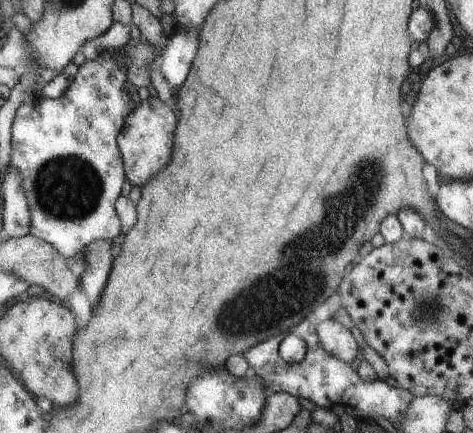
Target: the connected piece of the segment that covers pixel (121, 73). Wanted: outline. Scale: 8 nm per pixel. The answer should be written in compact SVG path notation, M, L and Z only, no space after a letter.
M103 50L101 54L98 54L91 61L83 61L78 67L76 74L69 81L66 91L63 96L56 99L48 99L41 94L35 96L25 97L23 103L17 107L15 115L11 122L10 134L11 134L11 150L10 150L10 162L9 165L15 167L21 175L21 186L24 192L25 200L28 204L28 211L30 216L28 233L38 238L41 241L47 242L64 258L73 256L76 252L83 252L90 242L97 241L99 239L110 240L119 234L119 217L114 209L114 202L121 192L121 184L125 180L125 174L123 174L123 165L121 155L116 143L116 136L119 134L121 127L123 126L124 118L135 108L133 103L133 94L125 92L123 82L126 80L126 71L118 64L118 59L112 56L112 50Z

